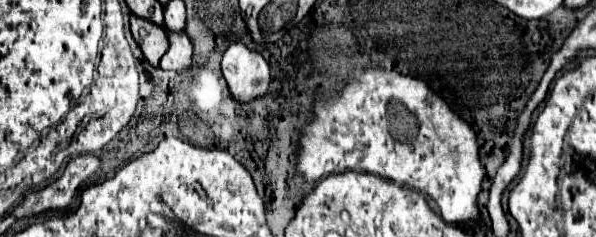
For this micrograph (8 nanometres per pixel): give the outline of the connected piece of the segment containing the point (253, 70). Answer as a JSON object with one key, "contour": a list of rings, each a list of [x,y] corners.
{"contour":[[[232,43],[222,59],[222,73],[232,97],[238,103],[250,103],[266,95],[270,85],[270,67],[264,57],[242,43]]]}

